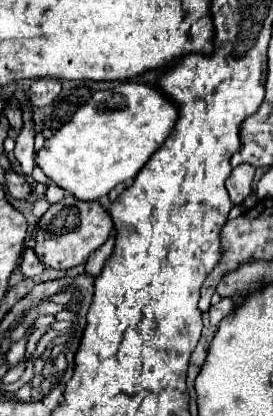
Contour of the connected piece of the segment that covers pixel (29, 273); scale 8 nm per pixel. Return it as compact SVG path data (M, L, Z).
M26 247L26 249L24 249L24 253L22 253L20 271L22 271L22 275L24 275L24 277L38 277L38 275L44 271L44 265L40 265L40 263L36 261L36 255L32 253L32 249L30 249L30 247Z

